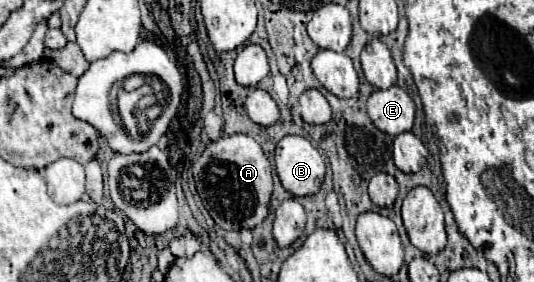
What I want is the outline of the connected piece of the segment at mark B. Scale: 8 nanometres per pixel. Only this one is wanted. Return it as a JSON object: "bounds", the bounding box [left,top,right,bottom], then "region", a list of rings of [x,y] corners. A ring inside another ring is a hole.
{"bounds":[276,136,326,196],"region":[[[284,136],[276,144],[276,172],[290,194],[310,196],[320,190],[326,164],[304,136]]]}

